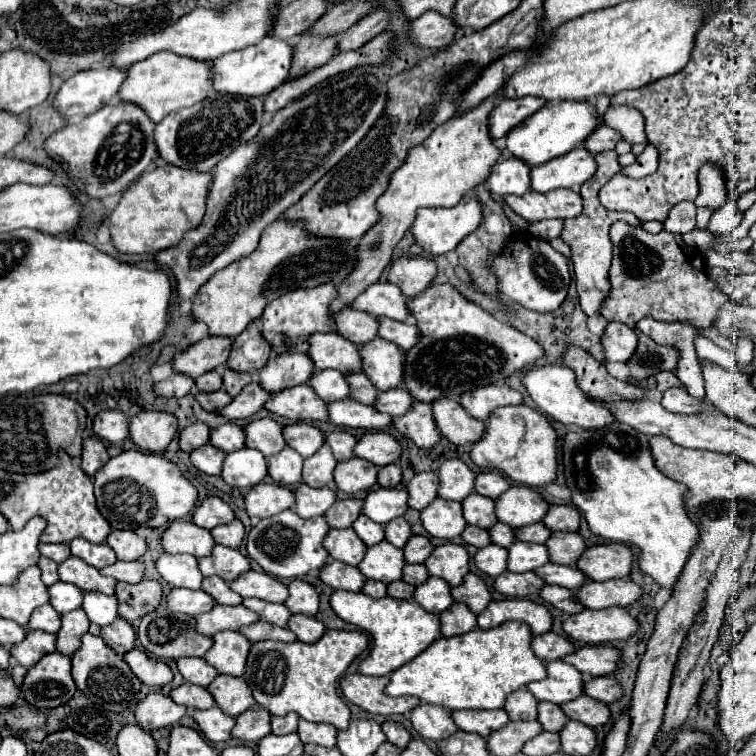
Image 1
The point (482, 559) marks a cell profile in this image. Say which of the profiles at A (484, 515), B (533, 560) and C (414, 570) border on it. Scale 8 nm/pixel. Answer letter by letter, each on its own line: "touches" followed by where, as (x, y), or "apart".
A: apart
B: touches (506, 559)
C: apart

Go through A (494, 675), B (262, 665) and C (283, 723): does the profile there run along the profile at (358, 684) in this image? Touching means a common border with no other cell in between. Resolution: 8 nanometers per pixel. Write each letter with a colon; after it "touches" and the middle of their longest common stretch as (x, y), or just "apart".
A: touches (399, 695)
B: touches (339, 690)
C: apart

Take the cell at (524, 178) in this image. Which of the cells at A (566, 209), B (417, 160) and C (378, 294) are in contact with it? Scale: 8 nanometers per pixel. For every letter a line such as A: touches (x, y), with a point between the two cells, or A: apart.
A: touches (517, 194)
B: touches (490, 171)
C: apart

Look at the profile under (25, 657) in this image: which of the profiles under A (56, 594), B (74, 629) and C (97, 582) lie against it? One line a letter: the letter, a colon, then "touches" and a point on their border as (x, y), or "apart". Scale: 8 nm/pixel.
A: apart
B: touches (55, 642)
C: apart

